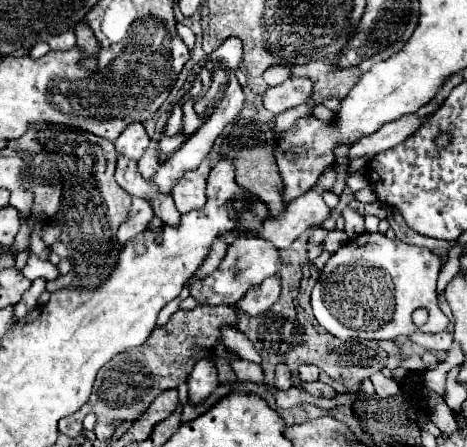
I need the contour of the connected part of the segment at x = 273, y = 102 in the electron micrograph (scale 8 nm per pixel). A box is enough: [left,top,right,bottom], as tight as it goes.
[264,78,314,114]

